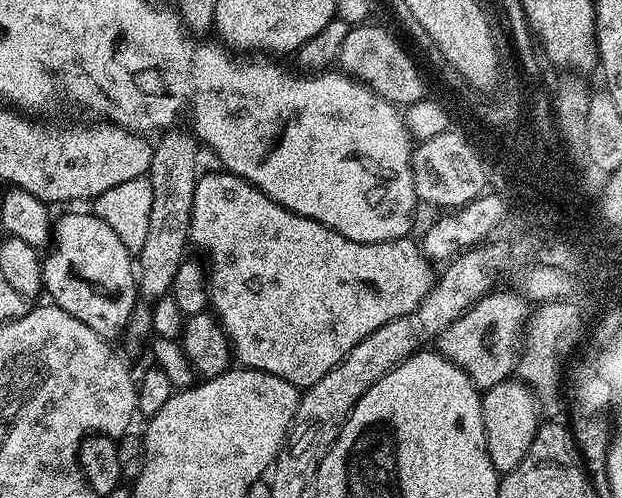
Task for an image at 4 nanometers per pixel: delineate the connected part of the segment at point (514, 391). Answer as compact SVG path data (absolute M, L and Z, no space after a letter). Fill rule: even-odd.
M509 380L494 384L483 391L482 424L486 432L486 448L490 452L490 460L496 473L503 476L522 464L522 456L530 448L536 431L542 425L542 415L536 404L536 395L532 389L519 380Z

